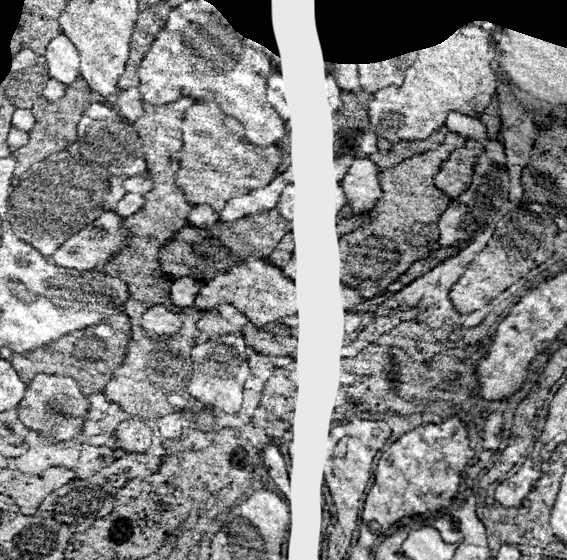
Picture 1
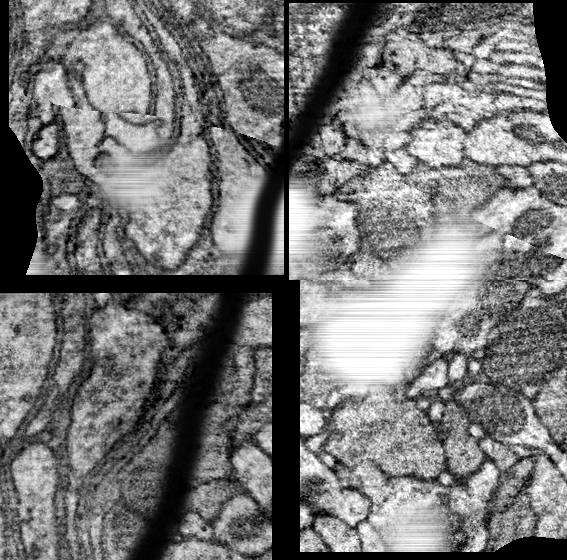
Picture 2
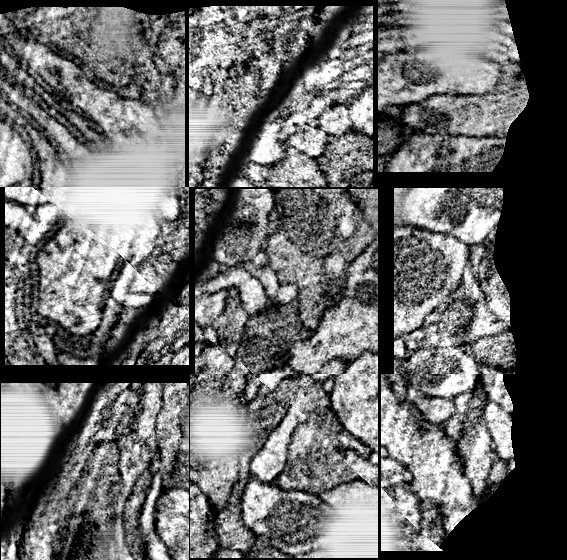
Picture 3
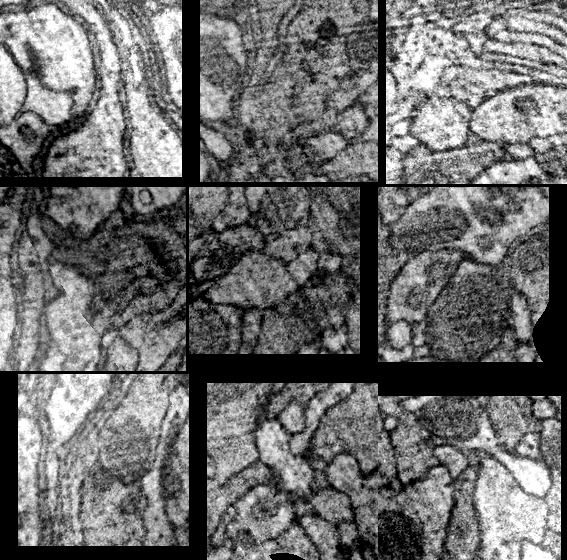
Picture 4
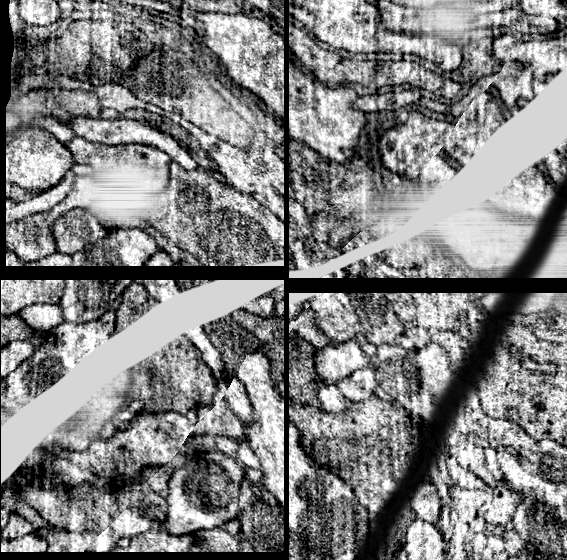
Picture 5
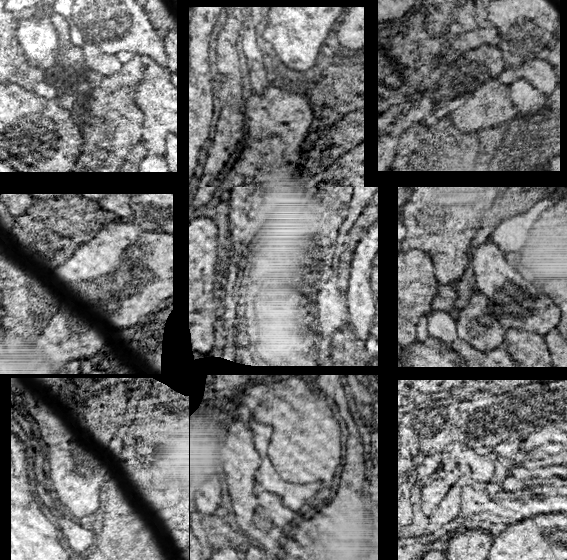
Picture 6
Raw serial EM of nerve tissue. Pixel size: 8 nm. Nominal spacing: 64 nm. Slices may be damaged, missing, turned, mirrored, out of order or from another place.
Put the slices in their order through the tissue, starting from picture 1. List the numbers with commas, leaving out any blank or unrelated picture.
1, 4, 2, 6, 5, 3

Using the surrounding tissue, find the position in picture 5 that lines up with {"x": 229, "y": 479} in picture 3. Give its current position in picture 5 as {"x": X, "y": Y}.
{"x": 159, "y": 224}

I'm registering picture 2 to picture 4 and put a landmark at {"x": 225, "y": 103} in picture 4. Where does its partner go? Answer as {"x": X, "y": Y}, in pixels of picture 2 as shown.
{"x": 270, "y": 129}

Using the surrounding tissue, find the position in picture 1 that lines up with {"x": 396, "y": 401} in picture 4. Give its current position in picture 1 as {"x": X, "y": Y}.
{"x": 160, "y": 179}

